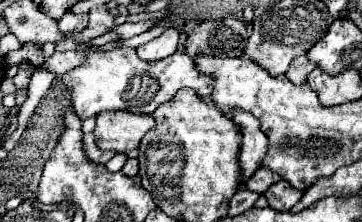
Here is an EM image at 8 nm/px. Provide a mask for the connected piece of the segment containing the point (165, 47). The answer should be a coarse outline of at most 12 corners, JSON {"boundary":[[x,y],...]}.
{"boundary":[[168,28],[162,36],[138,46],[146,62],[172,56],[178,48],[178,32]]}

